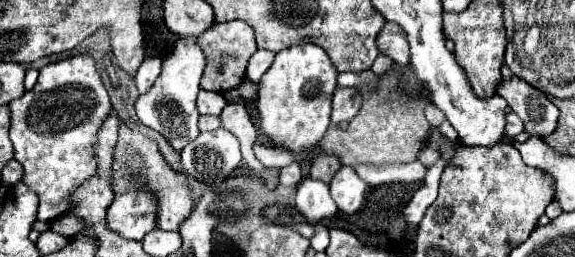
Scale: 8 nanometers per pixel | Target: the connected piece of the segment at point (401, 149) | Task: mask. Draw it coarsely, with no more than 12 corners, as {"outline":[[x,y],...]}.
{"outline":[[394,65],[320,149],[344,165],[412,163],[430,93]]}

